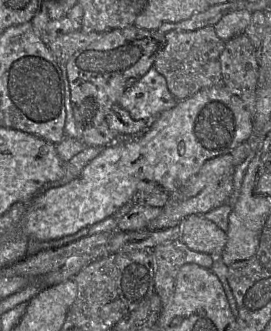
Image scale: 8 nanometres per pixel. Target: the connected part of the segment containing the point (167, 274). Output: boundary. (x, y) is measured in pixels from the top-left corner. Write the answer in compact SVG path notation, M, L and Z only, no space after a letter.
M180 239L159 244L153 248L155 256L154 290L162 302L162 309L171 298L176 277L184 264L195 263L211 269L212 258L209 254L190 249Z

